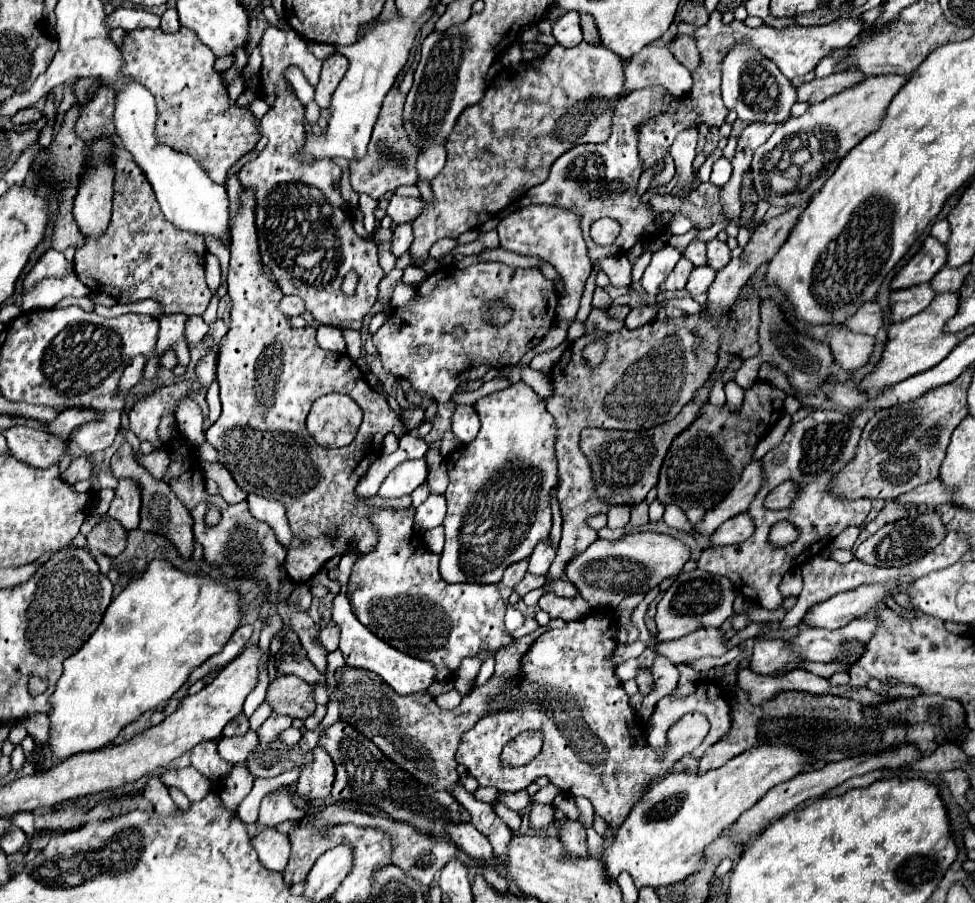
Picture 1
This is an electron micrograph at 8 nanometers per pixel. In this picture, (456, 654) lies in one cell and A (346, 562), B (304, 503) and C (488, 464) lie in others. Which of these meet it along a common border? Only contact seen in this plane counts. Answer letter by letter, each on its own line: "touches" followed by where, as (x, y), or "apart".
A: touches (351, 569)
B: touches (375, 529)
C: touches (459, 582)

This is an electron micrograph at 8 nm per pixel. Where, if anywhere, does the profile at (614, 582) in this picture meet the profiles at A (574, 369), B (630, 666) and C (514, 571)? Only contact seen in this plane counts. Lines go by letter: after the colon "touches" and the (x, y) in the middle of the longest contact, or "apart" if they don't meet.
A: touches (575, 555)
B: apart
C: apart

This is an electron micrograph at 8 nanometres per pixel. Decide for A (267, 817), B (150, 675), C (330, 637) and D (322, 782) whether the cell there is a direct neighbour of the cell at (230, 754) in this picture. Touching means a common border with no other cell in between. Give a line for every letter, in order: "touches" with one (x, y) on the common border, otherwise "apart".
A: apart
B: apart
C: apart
D: apart

